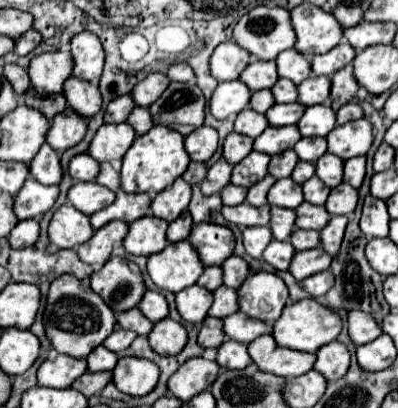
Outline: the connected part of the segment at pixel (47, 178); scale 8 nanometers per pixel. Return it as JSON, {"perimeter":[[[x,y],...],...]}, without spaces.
{"perimeter":[[[47,143],[41,147],[41,151],[35,155],[35,159],[29,163],[29,169],[31,169],[31,175],[43,185],[59,185],[63,179],[61,157]]]}

